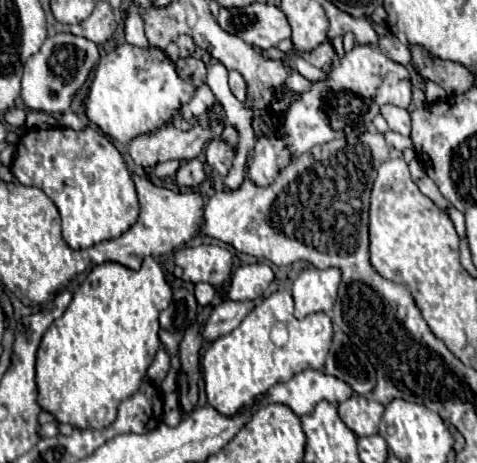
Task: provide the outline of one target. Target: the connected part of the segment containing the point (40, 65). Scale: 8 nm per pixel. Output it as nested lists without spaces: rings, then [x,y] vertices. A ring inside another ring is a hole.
[[[55,34],[49,36],[41,50],[33,54],[27,60],[25,72],[23,72],[23,90],[21,100],[31,110],[43,110],[47,114],[51,112],[65,112],[77,90],[87,82],[89,72],[99,60],[99,48],[87,38],[73,36],[73,34]]]

